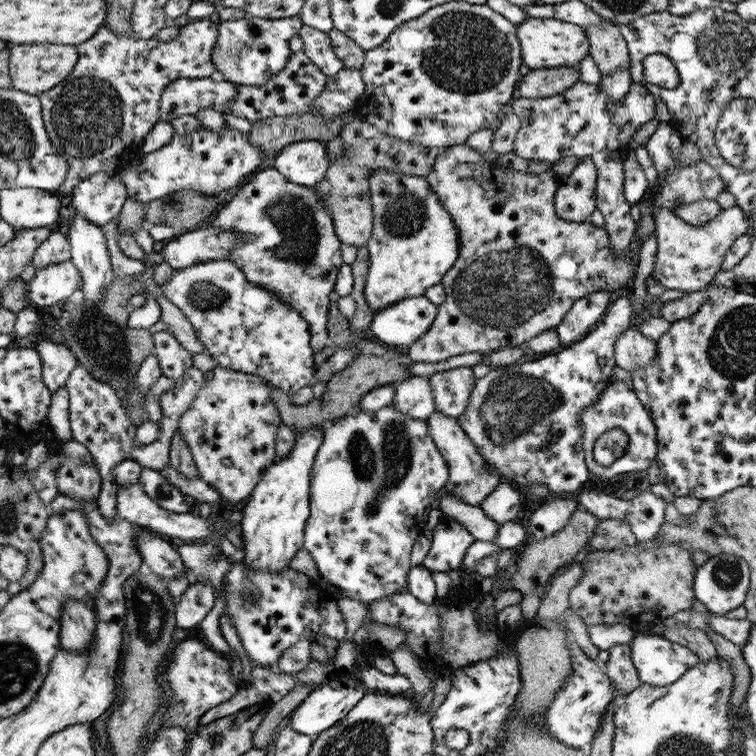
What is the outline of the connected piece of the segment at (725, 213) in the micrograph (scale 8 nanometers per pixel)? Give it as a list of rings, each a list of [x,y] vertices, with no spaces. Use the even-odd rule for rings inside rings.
[[[738,205],[721,209],[716,217],[700,226],[687,224],[666,207],[660,207],[653,219],[656,220],[657,254],[650,278],[662,284],[665,290],[684,290],[692,294],[705,289],[719,274],[726,252],[750,226],[748,214]]]

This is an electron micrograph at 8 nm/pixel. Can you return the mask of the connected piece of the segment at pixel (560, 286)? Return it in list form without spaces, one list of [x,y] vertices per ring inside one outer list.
[[[458,144],[456,146],[445,147],[439,150],[436,156],[436,162],[432,166],[432,172],[426,174],[426,181],[430,183],[432,190],[440,197],[444,209],[452,215],[456,229],[458,229],[460,238],[460,256],[456,260],[454,267],[442,279],[442,287],[445,289],[446,301],[437,306],[437,315],[432,326],[420,336],[416,342],[412,343],[408,348],[408,356],[412,362],[438,363],[446,361],[450,356],[458,356],[458,354],[466,354],[466,352],[487,352],[498,351],[505,346],[518,346],[524,342],[530,341],[534,336],[556,328],[562,322],[566,313],[570,308],[583,297],[594,295],[596,292],[617,292],[625,293],[632,290],[634,280],[639,274],[639,262],[632,258],[632,248],[625,250],[623,256],[617,256],[615,250],[611,246],[611,238],[609,238],[607,230],[598,228],[590,224],[589,221],[576,223],[562,219],[555,211],[555,191],[557,190],[558,176],[550,169],[540,174],[528,172],[516,172],[516,170],[506,170],[506,168],[498,167],[494,161],[488,160],[484,155],[466,144]]]

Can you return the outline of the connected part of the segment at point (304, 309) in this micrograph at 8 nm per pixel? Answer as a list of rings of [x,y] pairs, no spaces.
[[[274,166],[264,168],[260,172],[254,172],[242,189],[203,225],[203,227],[208,226],[251,235],[253,242],[234,246],[227,254],[227,260],[233,263],[246,279],[275,295],[283,305],[296,310],[296,313],[308,322],[311,334],[310,346],[314,353],[330,343],[326,323],[328,323],[329,307],[335,296],[337,275],[344,264],[341,258],[343,243],[335,234],[330,210],[316,197],[312,187],[288,181]]]

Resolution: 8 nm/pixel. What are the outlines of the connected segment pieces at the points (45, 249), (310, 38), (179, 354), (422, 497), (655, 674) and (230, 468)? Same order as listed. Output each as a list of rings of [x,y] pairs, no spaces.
[[[51,232],[47,240],[35,251],[30,265],[35,269],[45,268],[52,264],[71,261],[71,244],[69,238],[60,232]]]
[[[304,25],[300,28],[297,35],[300,36],[304,43],[303,53],[306,54],[326,76],[335,75],[345,68],[342,60],[336,56],[332,46],[332,40],[330,40],[327,33]]]
[[[170,330],[154,333],[155,352],[162,375],[176,381],[193,367],[193,354],[183,348]]]
[[[393,405],[386,406],[376,412],[362,412],[355,410],[340,418],[337,423],[329,423],[324,428],[324,440],[316,452],[312,474],[310,477],[311,493],[309,498],[311,514],[305,526],[304,548],[313,556],[320,576],[344,593],[344,597],[356,599],[364,604],[370,604],[376,599],[390,597],[396,593],[407,592],[408,573],[411,569],[410,557],[418,536],[424,532],[424,514],[432,505],[437,492],[446,485],[449,477],[448,465],[438,450],[436,443],[428,434],[428,427],[424,420],[414,420],[402,412],[398,412]]]
[[[652,631],[637,633],[631,659],[640,678],[640,685],[650,686],[668,686],[699,662],[690,648]]]
[[[216,367],[213,379],[198,389],[192,405],[180,415],[177,430],[194,456],[199,478],[214,487],[223,500],[236,505],[249,498],[264,469],[277,459],[275,440],[280,423],[278,408],[260,377]]]

